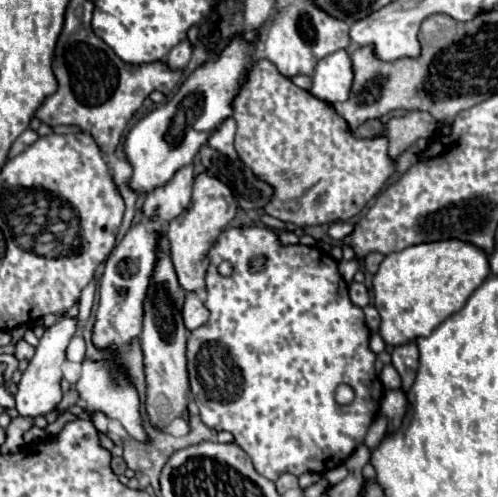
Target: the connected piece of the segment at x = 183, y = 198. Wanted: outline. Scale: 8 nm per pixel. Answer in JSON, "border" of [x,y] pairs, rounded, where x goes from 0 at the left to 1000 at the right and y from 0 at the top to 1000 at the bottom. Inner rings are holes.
{"border":[[[388,330],[367,334],[355,342],[355,350],[343,358],[339,370],[307,382],[283,414],[287,435],[315,435],[323,447],[343,447],[351,435],[359,435],[384,406],[384,378],[392,362]]]}

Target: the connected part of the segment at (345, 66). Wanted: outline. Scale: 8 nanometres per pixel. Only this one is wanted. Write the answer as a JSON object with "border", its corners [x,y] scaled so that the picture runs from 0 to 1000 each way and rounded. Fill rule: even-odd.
{"border":[[[677,101],[641,121],[629,145],[624,189],[649,205],[689,205],[701,193],[709,165],[709,137],[701,125],[701,109],[693,101]]]}

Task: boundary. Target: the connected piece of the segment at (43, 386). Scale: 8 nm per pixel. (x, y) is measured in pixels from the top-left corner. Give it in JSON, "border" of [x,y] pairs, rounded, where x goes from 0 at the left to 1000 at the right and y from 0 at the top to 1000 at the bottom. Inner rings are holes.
{"border":[[[118,632],[118,648],[106,652],[106,656],[98,656],[90,664],[90,672],[82,676],[74,708],[58,724],[58,736],[46,748],[46,761],[42,761],[42,769],[34,777],[34,793],[30,793],[34,829],[46,841],[70,845],[74,837],[94,837],[98,829],[114,825],[114,817],[122,809],[122,777],[118,773],[122,773],[122,761],[127,761],[122,736],[131,728],[131,700],[135,700],[139,684],[147,680],[151,668],[155,668],[155,644]]]}

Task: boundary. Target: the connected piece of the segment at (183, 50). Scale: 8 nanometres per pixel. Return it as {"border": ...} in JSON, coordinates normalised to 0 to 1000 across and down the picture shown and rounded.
{"border":[[[371,76],[371,80],[363,80],[363,85],[339,105],[339,113],[331,117],[331,125],[335,125],[343,137],[371,137],[376,125],[380,125],[380,117],[384,117],[384,101],[388,101],[388,93],[384,93],[384,85]]]}

